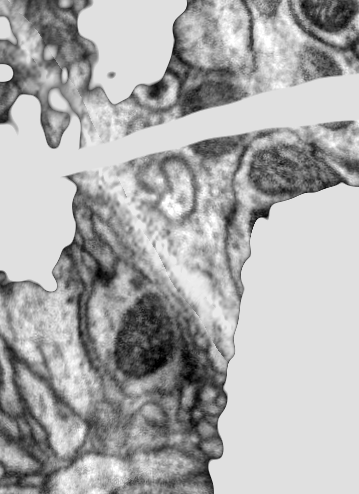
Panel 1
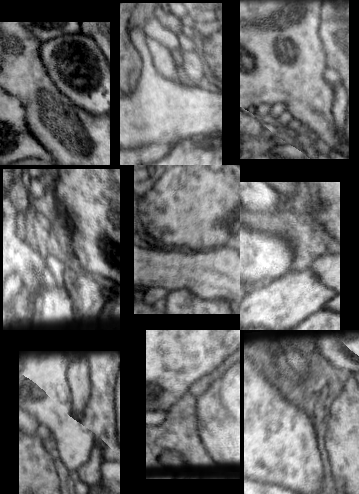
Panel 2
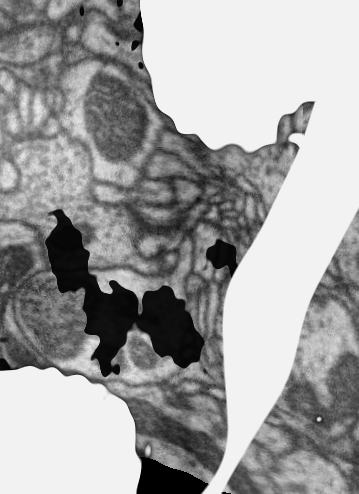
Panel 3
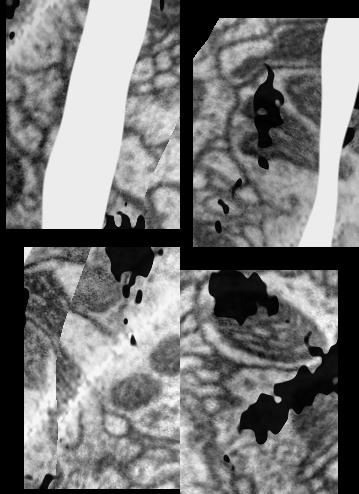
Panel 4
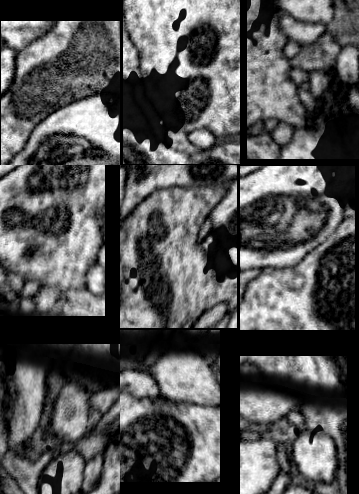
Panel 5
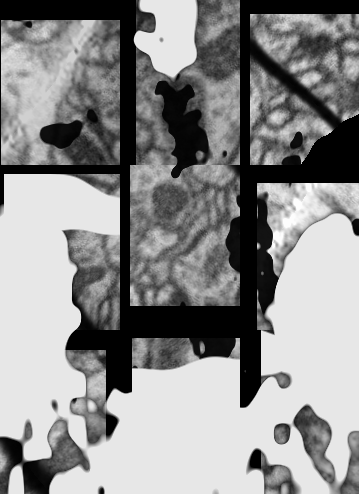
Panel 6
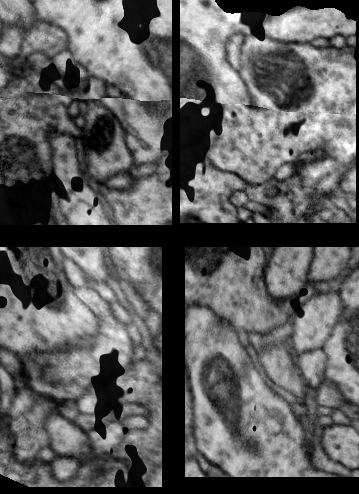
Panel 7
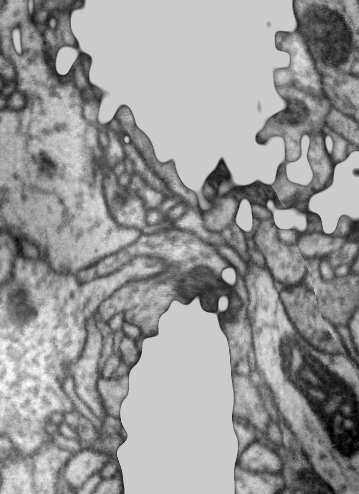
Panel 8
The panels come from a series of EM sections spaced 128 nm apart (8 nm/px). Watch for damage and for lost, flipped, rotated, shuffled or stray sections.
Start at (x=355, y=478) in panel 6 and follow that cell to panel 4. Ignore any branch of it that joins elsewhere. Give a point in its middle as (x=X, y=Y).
(x=142, y=70)

